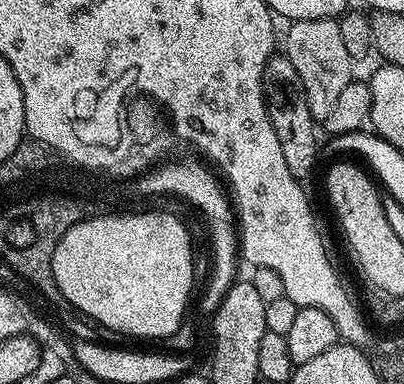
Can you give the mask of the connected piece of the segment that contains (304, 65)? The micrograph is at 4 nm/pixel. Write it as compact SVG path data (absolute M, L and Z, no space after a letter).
M328 17L308 19L295 21L289 28L286 33L284 56L292 59L292 67L296 67L296 75L300 75L300 83L306 92L308 107L315 122L325 122L328 111L332 111L332 106L340 96L340 91L344 91L344 87L348 87L348 83L352 80L350 73L352 59L344 48L338 21Z

